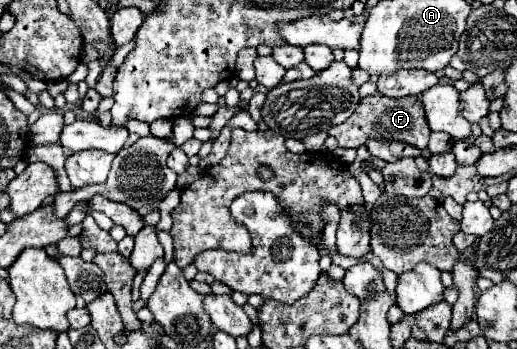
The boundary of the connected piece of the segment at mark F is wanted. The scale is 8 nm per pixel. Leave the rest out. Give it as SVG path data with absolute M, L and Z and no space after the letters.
M374 94L374 96L362 98L360 104L356 106L354 114L344 124L328 128L328 134L334 136L338 140L338 144L344 148L358 148L366 142L368 136L380 136L382 140L400 140L400 142L406 142L406 144L412 144L412 146L424 150L428 144L430 128L424 120L424 108L420 104L420 98L416 98L416 96L388 98L382 94Z

